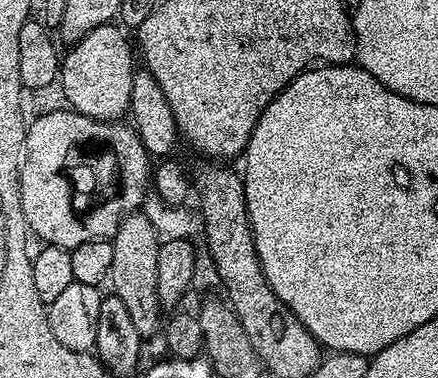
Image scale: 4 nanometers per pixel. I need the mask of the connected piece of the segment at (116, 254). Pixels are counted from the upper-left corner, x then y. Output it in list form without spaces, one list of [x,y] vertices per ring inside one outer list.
[[[137,211],[125,218],[113,239],[112,269],[108,280],[109,290],[120,301],[124,301],[132,321],[136,325],[136,333],[144,337],[159,334],[160,324],[164,319],[164,308],[158,299],[156,289],[157,258],[159,257],[159,239],[152,223]]]

